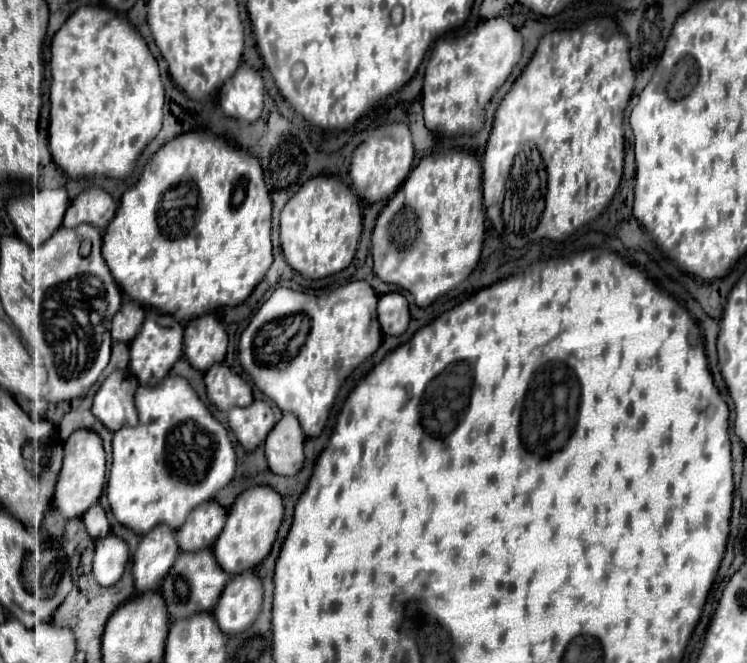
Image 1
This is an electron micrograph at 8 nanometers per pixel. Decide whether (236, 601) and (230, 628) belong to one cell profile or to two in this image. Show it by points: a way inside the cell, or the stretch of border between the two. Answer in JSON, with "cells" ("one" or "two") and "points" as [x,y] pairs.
{"cells":"one","points":[[238,623]]}

